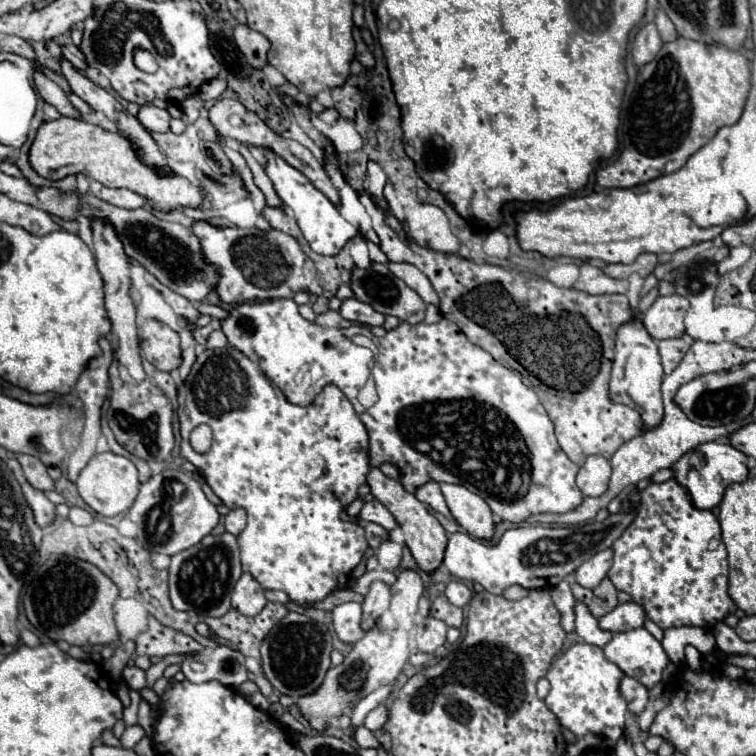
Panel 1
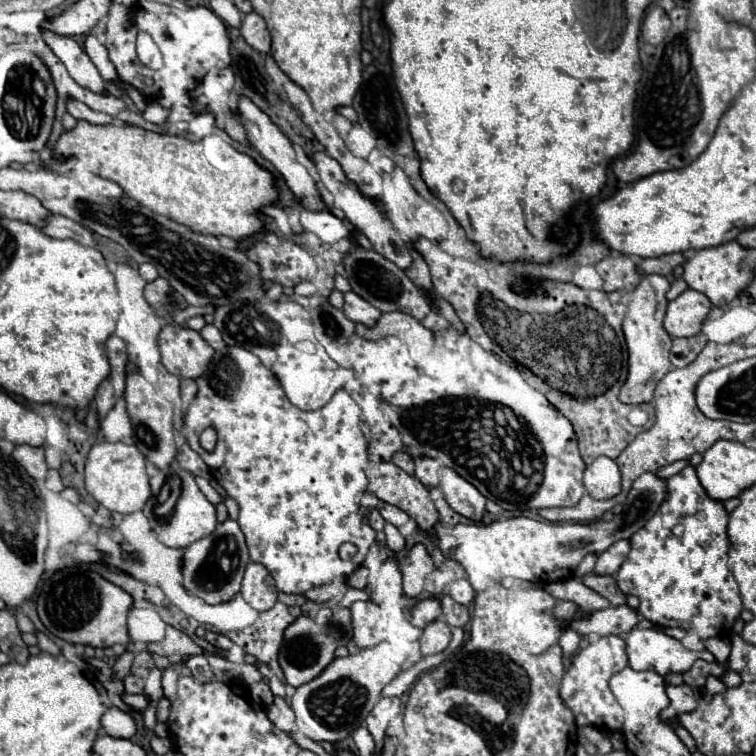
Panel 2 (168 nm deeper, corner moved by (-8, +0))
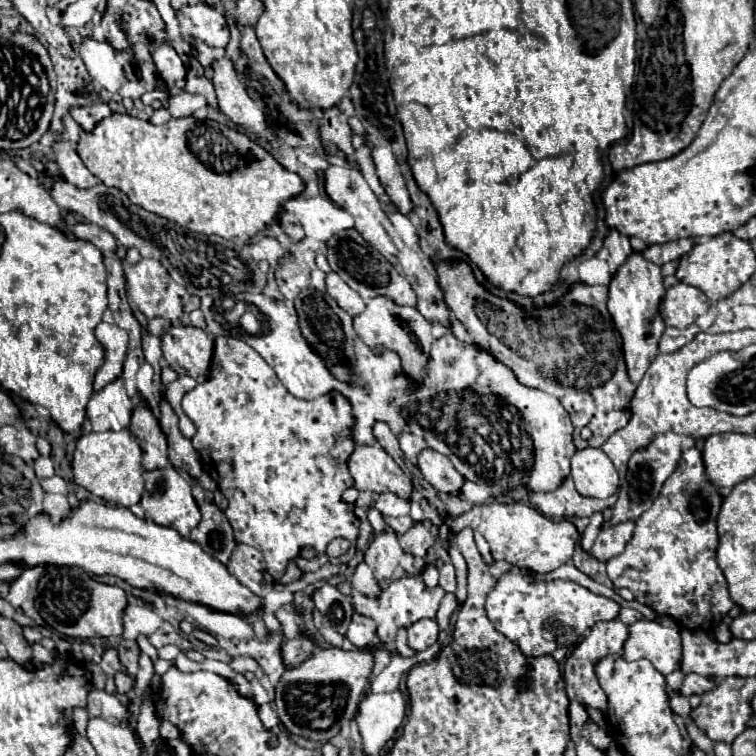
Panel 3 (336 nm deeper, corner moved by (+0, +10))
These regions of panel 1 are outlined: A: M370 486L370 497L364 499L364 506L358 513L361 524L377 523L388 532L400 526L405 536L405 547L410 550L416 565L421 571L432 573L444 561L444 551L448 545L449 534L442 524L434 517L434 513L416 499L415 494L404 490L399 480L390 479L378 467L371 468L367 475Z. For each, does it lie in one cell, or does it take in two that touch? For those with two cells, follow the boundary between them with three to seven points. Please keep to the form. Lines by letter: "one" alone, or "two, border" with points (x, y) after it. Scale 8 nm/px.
A: two, border (370, 497), (374, 497), (391, 514), (397, 524)

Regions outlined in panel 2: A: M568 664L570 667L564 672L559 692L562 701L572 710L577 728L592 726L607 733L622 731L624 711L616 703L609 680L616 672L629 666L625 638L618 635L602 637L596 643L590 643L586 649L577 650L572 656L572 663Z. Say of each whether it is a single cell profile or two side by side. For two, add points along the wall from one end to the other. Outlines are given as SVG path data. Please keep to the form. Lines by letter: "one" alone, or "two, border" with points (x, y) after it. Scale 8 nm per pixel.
A: one

